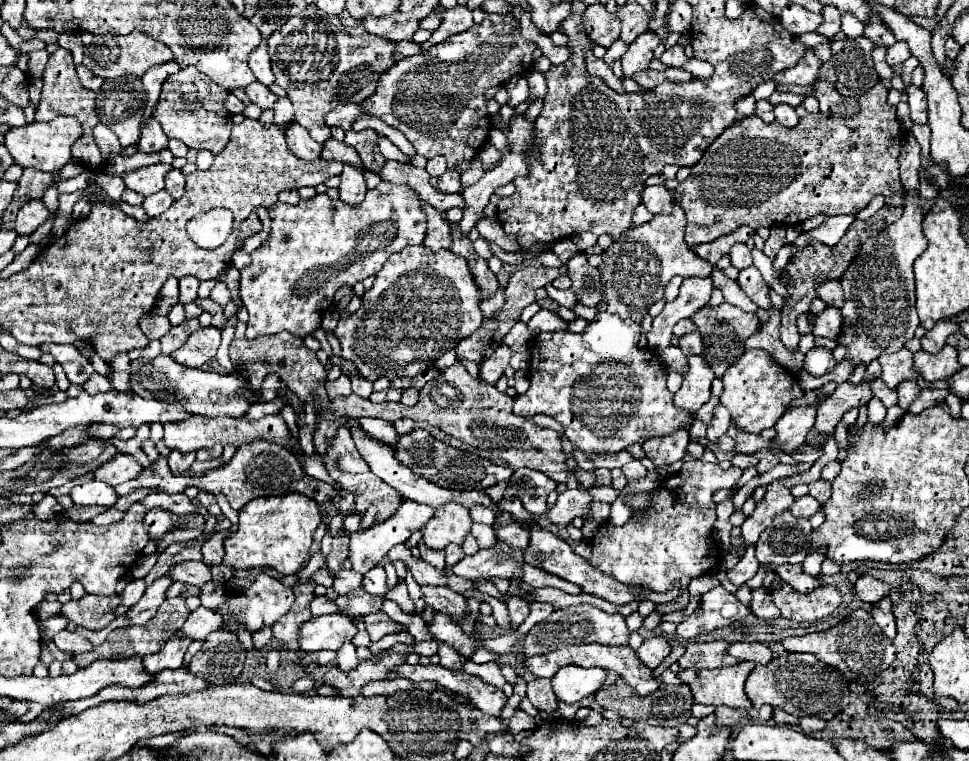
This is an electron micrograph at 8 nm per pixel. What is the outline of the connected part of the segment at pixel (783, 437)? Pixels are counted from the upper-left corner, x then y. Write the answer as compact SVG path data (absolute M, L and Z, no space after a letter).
M820 396L816 404L810 404L810 406L800 406L800 408L792 408L788 410L778 422L776 422L776 442L782 444L788 452L792 450L798 450L802 444L804 444L804 438L808 434L808 430L812 428L814 424L814 418L816 418L816 408L818 404L826 400L826 396Z

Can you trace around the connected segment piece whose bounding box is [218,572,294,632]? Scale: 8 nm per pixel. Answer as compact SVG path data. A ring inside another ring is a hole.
M262 572L248 590L228 592L228 602L218 610L224 616L224 628L228 628L228 618L234 616L242 620L250 632L256 632L278 622L278 618L290 610L292 602L292 588Z

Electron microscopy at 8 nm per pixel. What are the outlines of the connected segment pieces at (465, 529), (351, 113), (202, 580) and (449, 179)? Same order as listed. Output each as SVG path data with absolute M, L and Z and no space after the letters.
M446 504L444 508L436 508L434 512L434 518L424 526L422 530L422 540L428 548L446 548L448 544L458 544L462 546L464 544L464 538L470 534L470 528L472 528L472 518L470 518L470 510L460 506L460 504Z
M340 104L340 108L334 108L332 112L328 112L324 120L328 126L340 126L342 130L350 130L352 122L358 116L364 116L364 112L360 112L358 104Z
M186 561L174 566L170 576L176 580L175 582L188 582L198 588L202 588L206 582L212 580L210 568L197 561Z
M444 172L438 180L438 192L446 192L446 194L452 194L452 192L458 192L460 190L460 174L456 172Z

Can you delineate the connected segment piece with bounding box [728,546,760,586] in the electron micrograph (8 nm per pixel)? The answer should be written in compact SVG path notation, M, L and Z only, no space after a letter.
M754 546L748 548L748 552L744 554L744 558L736 564L736 568L728 570L728 578L736 584L736 586L742 586L746 580L750 580L756 572L758 572L758 560L754 556Z

